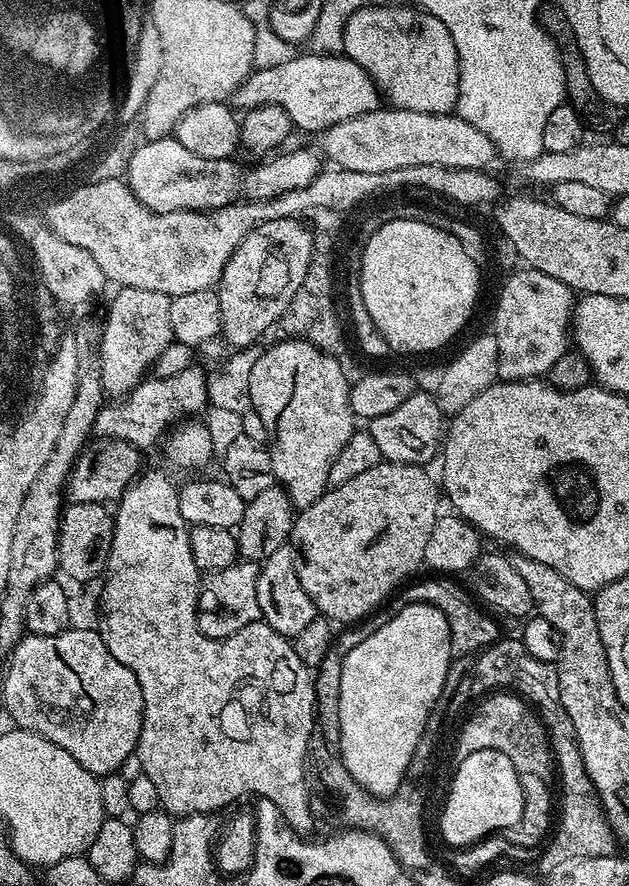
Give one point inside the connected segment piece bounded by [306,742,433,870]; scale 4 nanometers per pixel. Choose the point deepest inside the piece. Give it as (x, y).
(398, 819)

